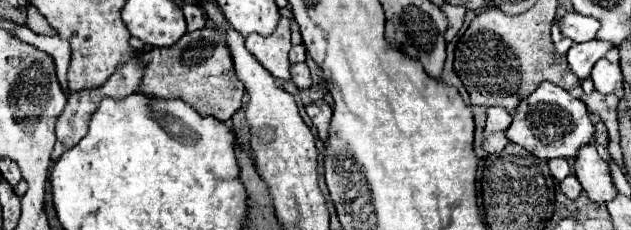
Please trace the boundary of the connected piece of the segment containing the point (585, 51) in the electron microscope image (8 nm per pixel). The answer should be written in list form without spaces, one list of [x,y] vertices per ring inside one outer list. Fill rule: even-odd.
[[[589,40],[585,44],[573,44],[571,50],[567,52],[569,68],[579,76],[579,80],[585,80],[589,78],[593,64],[597,64],[597,60],[601,60],[613,48],[615,46],[611,42],[599,42],[599,40]]]

